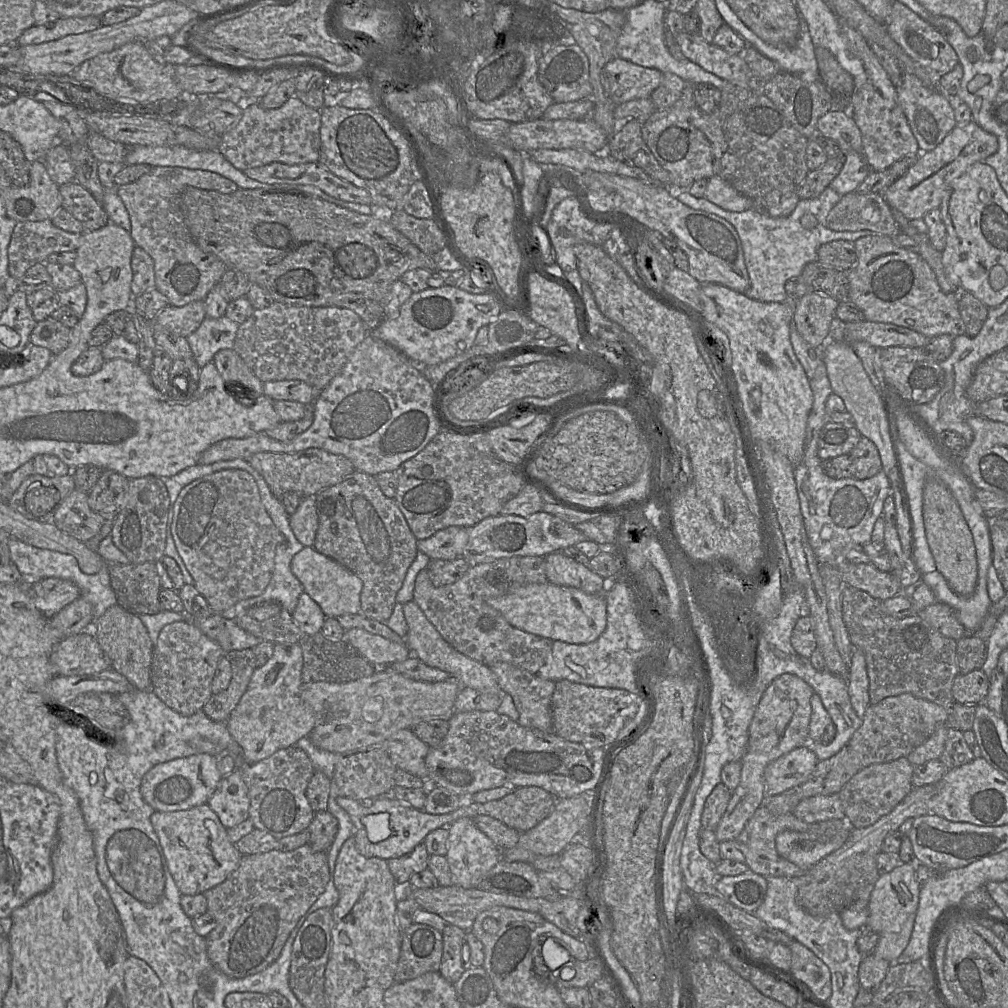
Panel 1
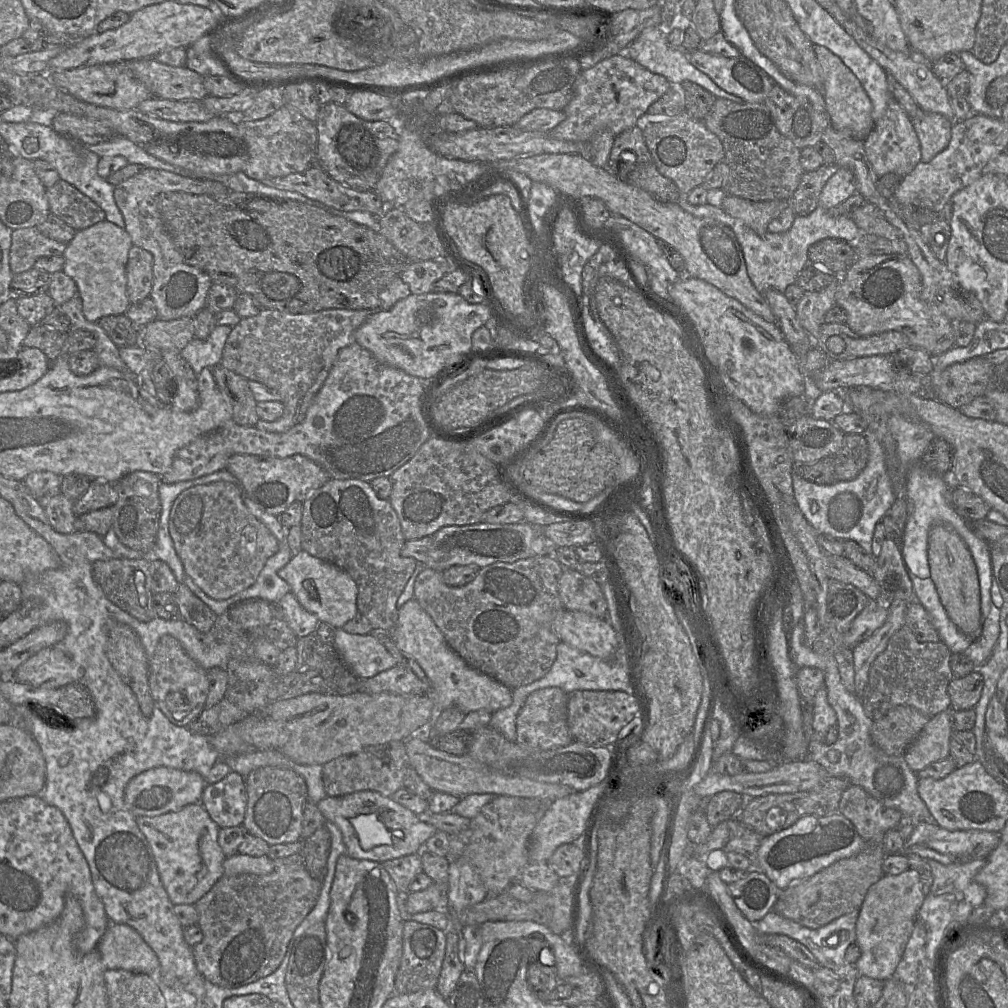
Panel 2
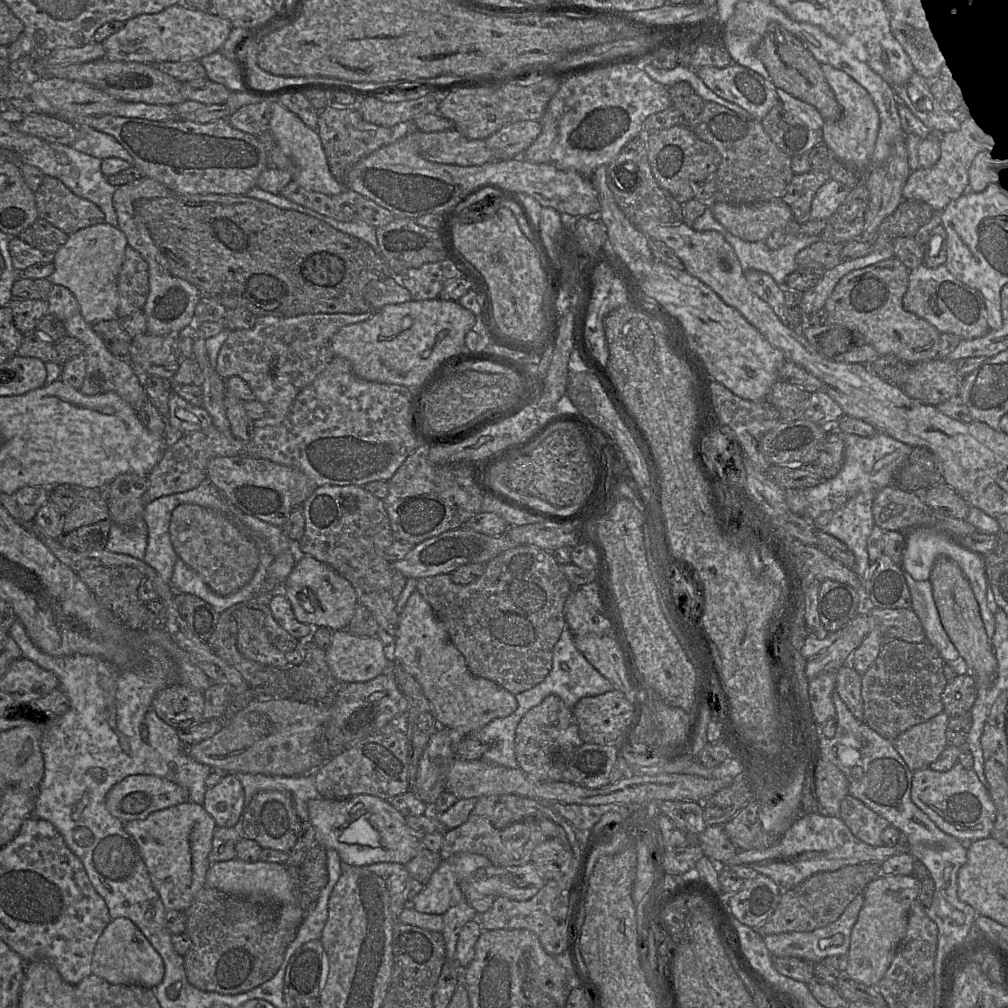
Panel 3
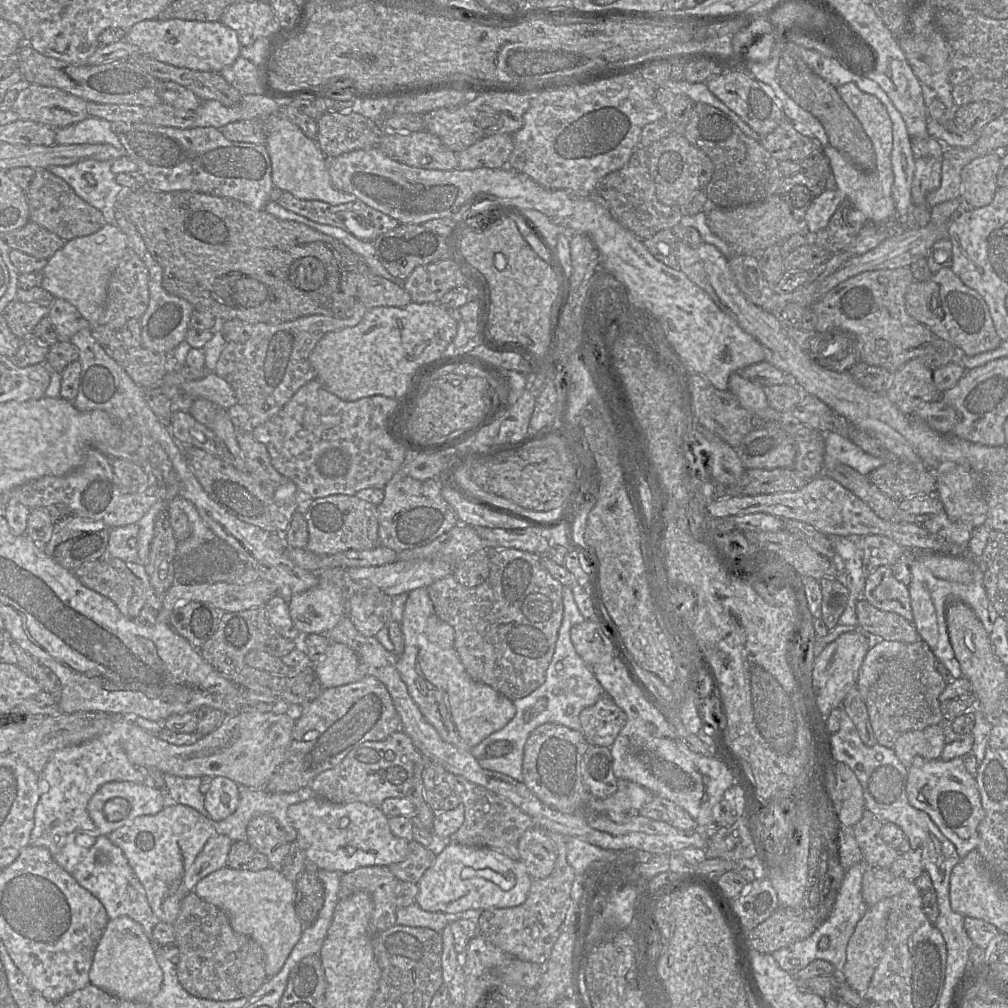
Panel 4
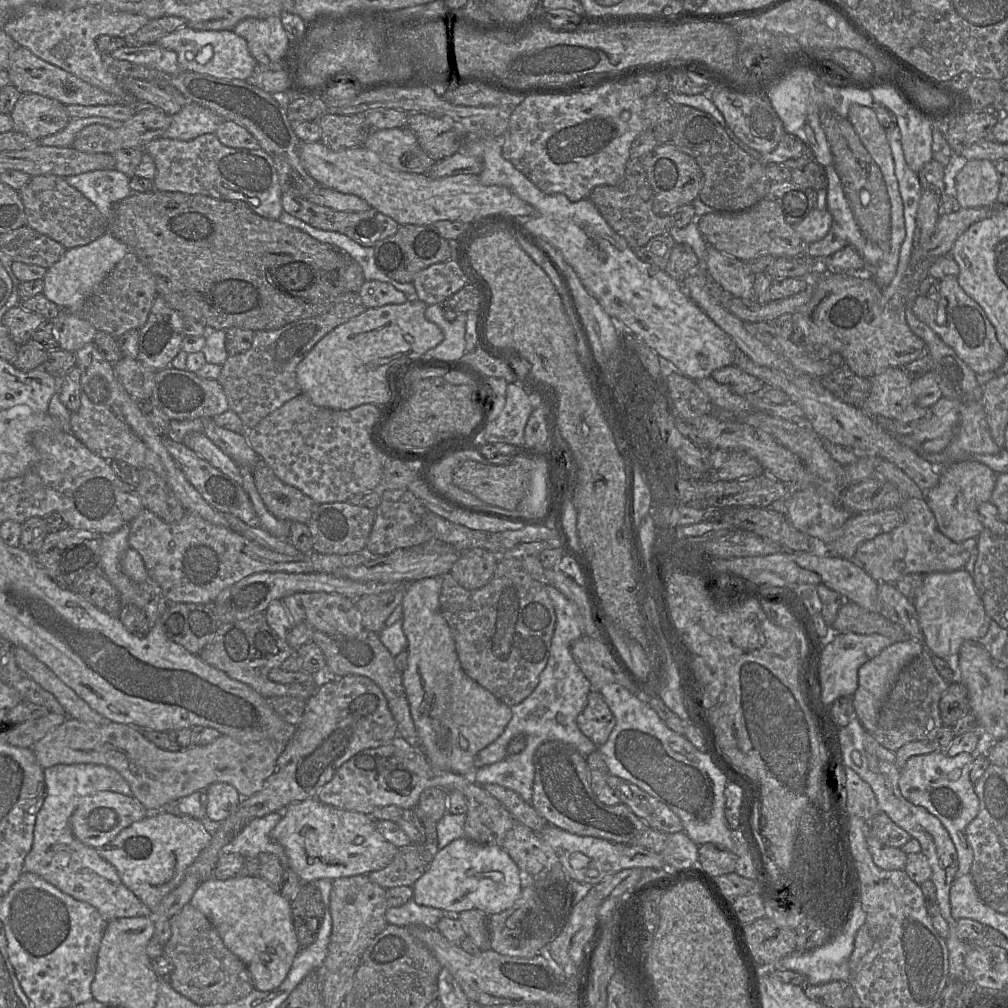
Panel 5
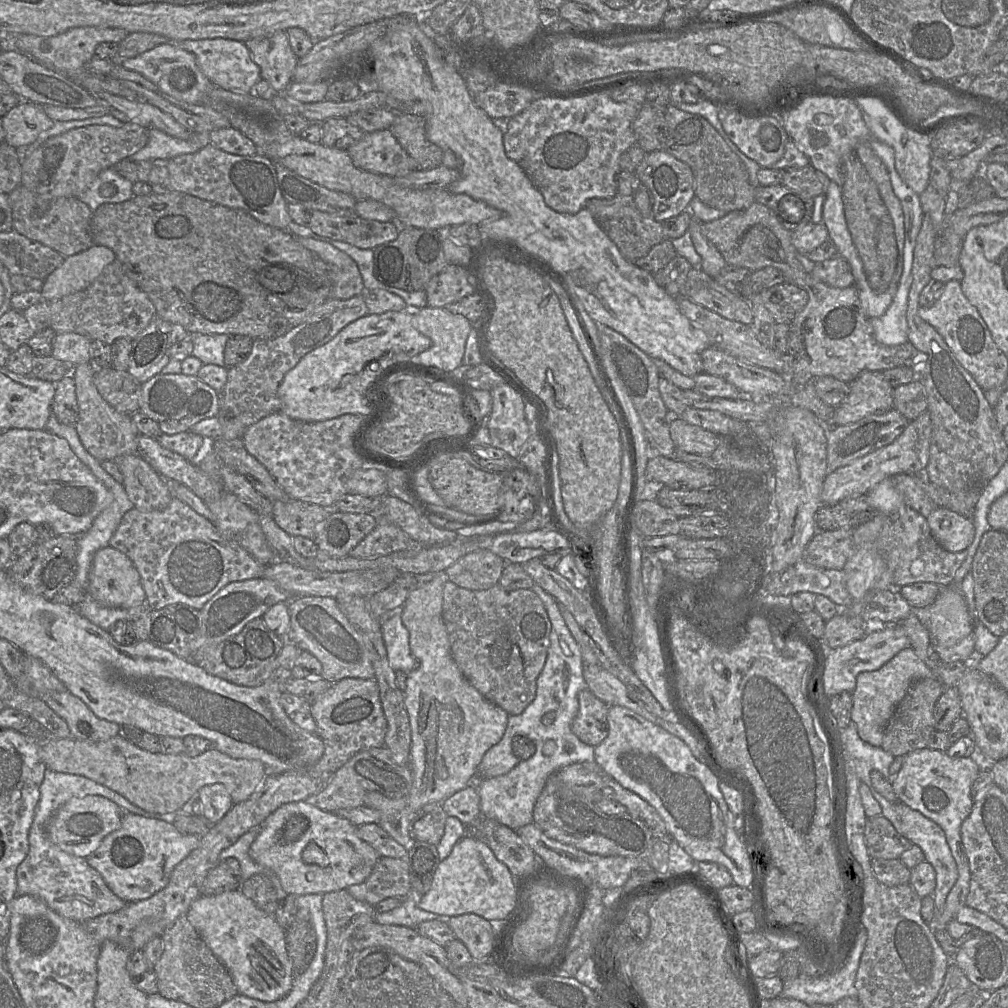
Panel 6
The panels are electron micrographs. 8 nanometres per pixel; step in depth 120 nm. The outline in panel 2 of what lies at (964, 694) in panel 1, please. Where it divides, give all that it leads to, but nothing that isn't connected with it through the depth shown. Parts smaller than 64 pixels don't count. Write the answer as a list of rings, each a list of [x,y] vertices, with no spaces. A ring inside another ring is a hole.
[[[972,672],[963,678],[953,678],[947,688],[952,711],[974,709],[983,690],[983,677],[978,672]]]

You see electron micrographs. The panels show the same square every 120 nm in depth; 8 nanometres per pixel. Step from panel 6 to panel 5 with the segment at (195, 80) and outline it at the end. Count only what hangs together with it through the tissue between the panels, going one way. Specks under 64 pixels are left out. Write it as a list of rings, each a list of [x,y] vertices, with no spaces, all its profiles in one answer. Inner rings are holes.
[[[157,43],[139,46],[126,44],[105,56],[150,67],[167,75],[177,75],[183,71],[179,65],[177,53],[171,49],[165,49]]]

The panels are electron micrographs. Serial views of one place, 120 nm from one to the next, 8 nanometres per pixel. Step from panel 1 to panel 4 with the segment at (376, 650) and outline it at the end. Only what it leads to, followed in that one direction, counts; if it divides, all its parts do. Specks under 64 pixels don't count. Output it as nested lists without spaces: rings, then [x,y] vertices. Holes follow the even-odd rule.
[[[330,643],[325,656],[314,665],[314,671],[324,688],[346,685],[365,677],[356,654],[342,643]]]

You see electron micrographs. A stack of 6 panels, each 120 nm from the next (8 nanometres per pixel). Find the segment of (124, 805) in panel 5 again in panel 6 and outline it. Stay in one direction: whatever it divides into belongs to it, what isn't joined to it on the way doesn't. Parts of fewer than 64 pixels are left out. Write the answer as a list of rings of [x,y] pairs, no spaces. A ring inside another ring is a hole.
[[[98,795],[72,798],[63,804],[47,824],[50,840],[63,851],[87,858],[100,846],[102,840],[121,827],[123,811],[111,800]]]

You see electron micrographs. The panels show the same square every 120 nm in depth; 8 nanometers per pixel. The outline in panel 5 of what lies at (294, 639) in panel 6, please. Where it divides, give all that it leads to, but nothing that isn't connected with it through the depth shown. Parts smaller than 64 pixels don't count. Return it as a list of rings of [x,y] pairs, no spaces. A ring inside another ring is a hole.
[[[326,592],[295,593],[285,597],[282,601],[293,626],[303,623],[312,629],[312,641],[319,646],[326,659],[327,679],[335,679],[335,676],[343,677],[347,675],[360,675],[370,678],[380,687],[387,699],[389,709],[397,723],[398,735],[402,736],[412,746],[420,747],[420,737],[410,712],[402,673],[397,669],[394,657],[379,640],[379,634],[367,630],[362,625],[355,602],[343,595]]]

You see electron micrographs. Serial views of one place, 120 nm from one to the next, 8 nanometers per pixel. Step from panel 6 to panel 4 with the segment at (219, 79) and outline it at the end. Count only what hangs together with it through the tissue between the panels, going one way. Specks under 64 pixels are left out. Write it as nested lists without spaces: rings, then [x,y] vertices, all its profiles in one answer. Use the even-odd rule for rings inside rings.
[[[143,20],[127,30],[124,40],[136,46],[138,52],[158,61],[177,67],[185,67],[197,71],[221,72],[231,66],[240,56],[241,44],[238,33],[226,26],[221,21],[197,21],[197,20]]]

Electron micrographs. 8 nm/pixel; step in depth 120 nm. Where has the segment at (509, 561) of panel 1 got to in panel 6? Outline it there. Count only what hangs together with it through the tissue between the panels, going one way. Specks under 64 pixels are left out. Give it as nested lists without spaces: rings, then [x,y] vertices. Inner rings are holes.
[[[445,580],[442,617],[448,633],[452,657],[465,678],[487,700],[509,715],[521,714],[534,700],[537,678],[547,658],[551,622],[545,606],[531,589],[507,590],[495,584],[486,590],[469,590]]]

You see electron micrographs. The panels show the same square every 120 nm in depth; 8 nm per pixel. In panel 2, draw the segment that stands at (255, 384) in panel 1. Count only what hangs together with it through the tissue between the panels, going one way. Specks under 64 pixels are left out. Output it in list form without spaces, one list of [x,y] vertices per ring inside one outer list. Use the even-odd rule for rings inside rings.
[[[221,364],[214,366],[212,372],[220,391],[227,395],[230,403],[232,404],[232,420],[241,426],[255,426],[259,420],[257,415],[257,401],[254,399],[253,394],[249,388],[249,380],[231,370],[228,370]]]

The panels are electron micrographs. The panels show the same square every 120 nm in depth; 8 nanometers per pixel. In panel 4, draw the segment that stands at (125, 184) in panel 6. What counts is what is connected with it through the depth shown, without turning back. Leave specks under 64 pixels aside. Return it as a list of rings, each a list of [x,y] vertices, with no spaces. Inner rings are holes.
[[[85,159],[68,166],[50,166],[48,170],[67,182],[81,199],[101,211],[106,223],[116,225],[116,204],[124,188],[116,182],[111,162]]]

